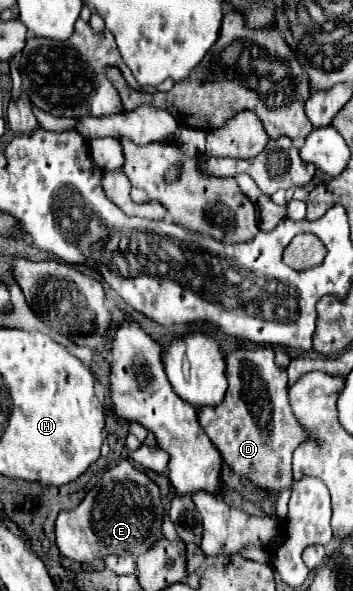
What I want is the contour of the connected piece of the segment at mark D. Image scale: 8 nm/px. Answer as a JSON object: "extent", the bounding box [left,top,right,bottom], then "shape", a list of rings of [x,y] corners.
{"extent":[197,347,309,491],"shape":[[[271,347],[231,351],[227,355],[227,381],[229,381],[229,389],[219,405],[197,409],[197,419],[203,425],[205,435],[221,453],[223,463],[227,463],[235,473],[253,481],[255,487],[273,489],[273,491],[281,491],[289,487],[293,483],[291,455],[301,443],[309,439],[309,433],[305,433],[305,429],[301,429],[301,423],[293,417],[289,405],[289,393],[287,393],[289,389],[287,373],[275,363],[275,351]]]}

